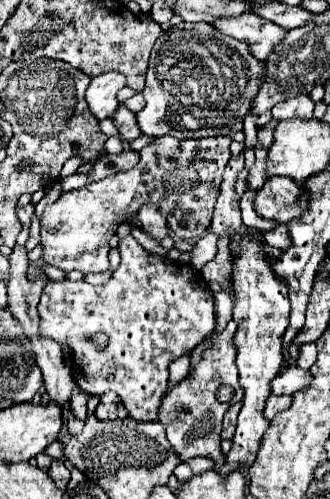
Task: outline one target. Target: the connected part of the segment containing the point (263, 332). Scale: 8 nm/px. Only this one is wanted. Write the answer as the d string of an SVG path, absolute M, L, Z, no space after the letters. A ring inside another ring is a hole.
M248 229L246 235L236 245L234 259L234 319L238 323L236 331L236 365L240 371L240 385L244 389L244 401L238 415L236 435L232 437L232 449L226 455L226 463L220 467L220 477L228 477L232 471L238 471L240 465L246 469L256 461L262 437L268 429L268 419L264 419L264 403L270 397L270 381L282 369L282 333L288 327L288 289L286 283L274 277L272 267L268 267L266 249L260 239L254 237L256 229Z

